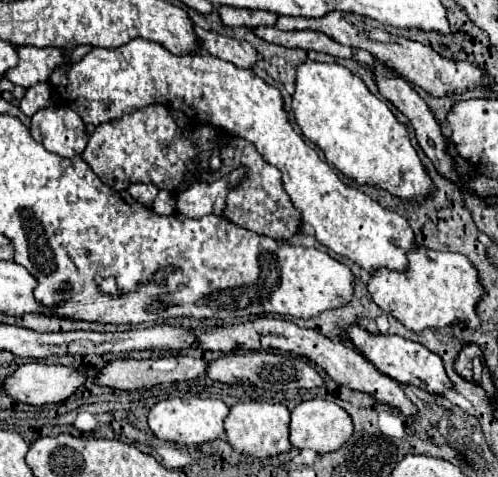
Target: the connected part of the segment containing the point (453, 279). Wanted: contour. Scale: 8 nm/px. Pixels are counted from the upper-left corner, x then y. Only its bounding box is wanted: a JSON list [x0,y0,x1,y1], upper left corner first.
[367,246,481,330]

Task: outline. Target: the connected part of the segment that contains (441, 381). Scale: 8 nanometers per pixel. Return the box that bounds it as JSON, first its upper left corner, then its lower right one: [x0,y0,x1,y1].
[345,324,451,394]

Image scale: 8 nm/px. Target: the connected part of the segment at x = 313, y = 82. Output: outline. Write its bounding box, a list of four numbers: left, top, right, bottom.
[291,60,433,200]

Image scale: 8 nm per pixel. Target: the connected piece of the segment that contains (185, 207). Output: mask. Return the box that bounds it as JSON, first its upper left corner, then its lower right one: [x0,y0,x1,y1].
[177,168,243,218]

